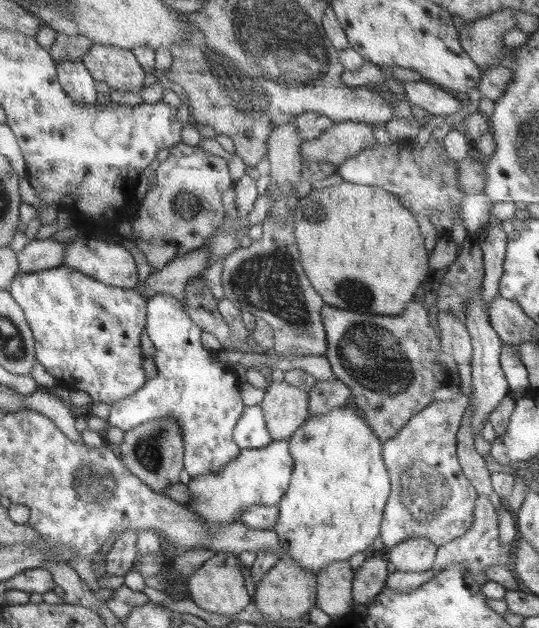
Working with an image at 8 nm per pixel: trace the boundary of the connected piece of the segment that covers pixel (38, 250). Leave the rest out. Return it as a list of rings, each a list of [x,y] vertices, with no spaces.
[[[55,238],[29,240],[23,250],[16,253],[20,260],[21,272],[40,272],[62,265],[64,243]]]

